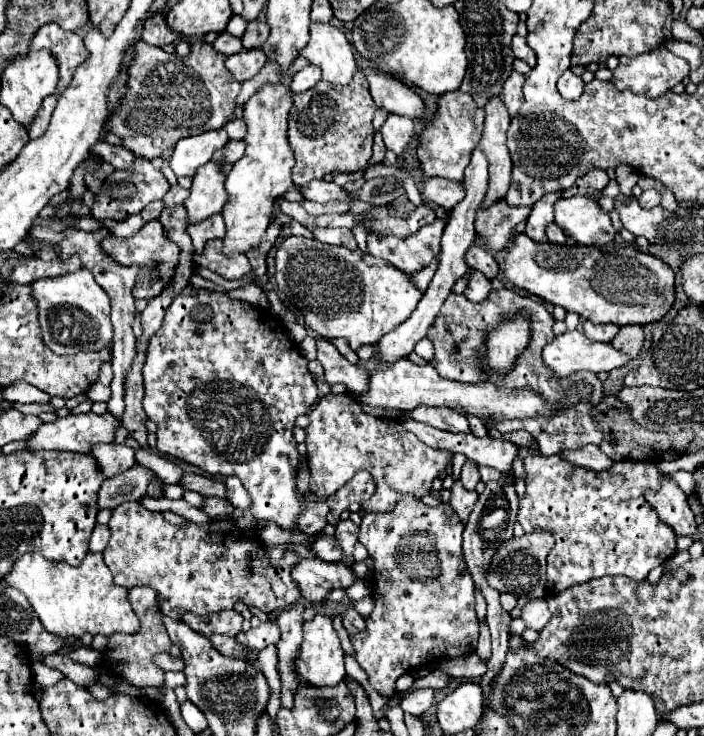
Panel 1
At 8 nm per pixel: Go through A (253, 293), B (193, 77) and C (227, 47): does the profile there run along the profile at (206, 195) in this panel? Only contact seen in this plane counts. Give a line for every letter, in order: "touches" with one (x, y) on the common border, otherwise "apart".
A: apart
B: apart
C: apart

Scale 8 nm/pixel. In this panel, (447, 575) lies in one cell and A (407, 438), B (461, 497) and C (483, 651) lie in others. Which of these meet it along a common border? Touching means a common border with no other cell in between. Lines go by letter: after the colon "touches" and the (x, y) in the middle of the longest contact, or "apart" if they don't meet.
A: touches (394, 506)
B: touches (456, 512)
C: touches (478, 637)

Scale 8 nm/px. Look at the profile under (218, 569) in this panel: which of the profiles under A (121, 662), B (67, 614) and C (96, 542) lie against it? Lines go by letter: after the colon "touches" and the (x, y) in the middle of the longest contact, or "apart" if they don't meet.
A: touches (153, 590)
B: touches (112, 574)
C: touches (109, 537)

